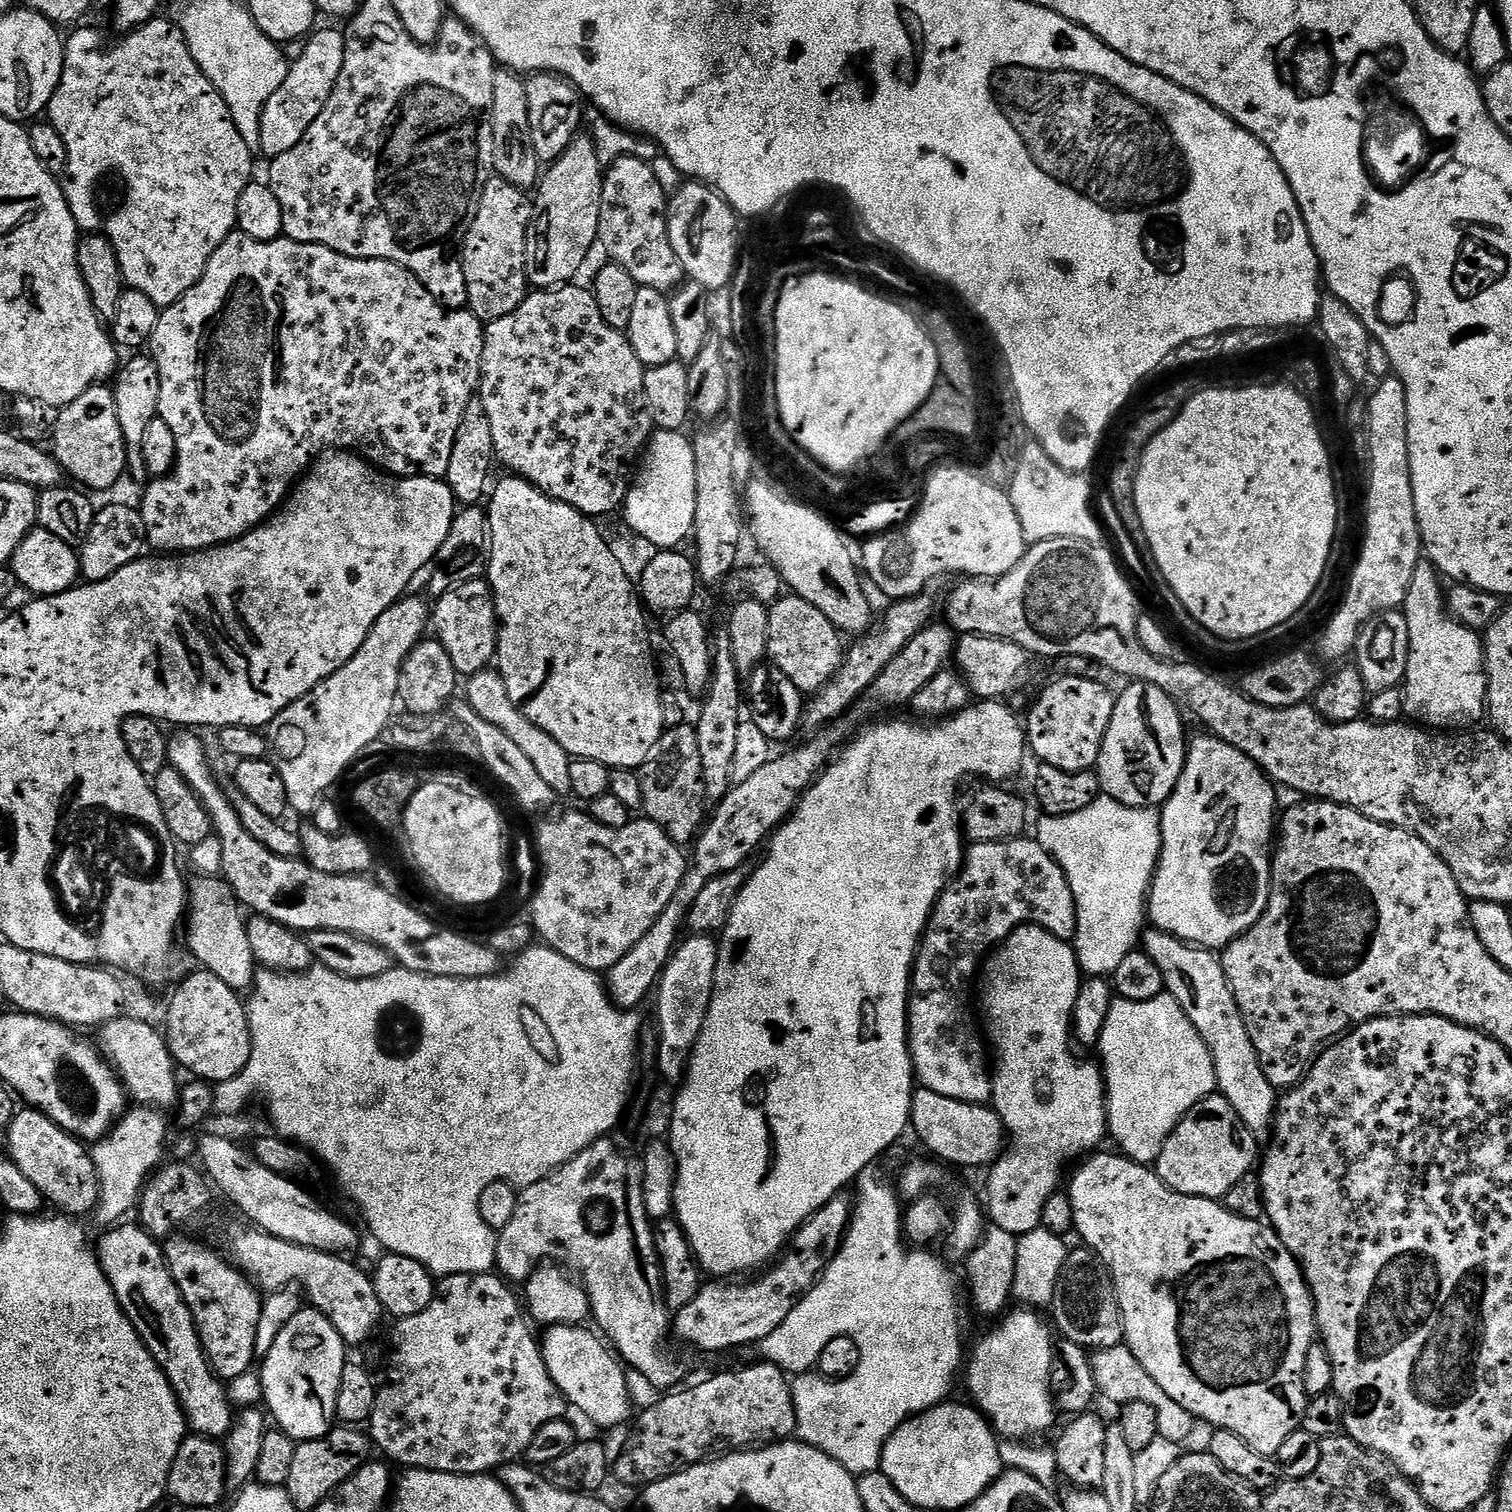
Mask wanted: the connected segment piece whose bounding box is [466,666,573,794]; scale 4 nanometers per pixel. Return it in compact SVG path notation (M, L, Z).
M489 666L480 672L475 672L473 676L467 677L466 684L468 684L466 699L475 712L482 718L486 718L486 722L490 722L492 726L498 726L498 730L505 732L525 752L526 758L530 758L530 763L538 770L538 775L557 794L571 793L570 762L573 757L568 755L568 751L562 745L554 742L554 738L550 738L550 734L546 734L546 730L534 726L534 722L530 722L530 718L526 718L526 714L522 710L518 710L518 706L514 706L514 702L510 702L510 694L506 691L506 682L502 682L500 671Z

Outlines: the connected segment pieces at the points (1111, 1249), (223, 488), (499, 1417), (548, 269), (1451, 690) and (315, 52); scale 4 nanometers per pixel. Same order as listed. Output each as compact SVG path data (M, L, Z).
M1105 1150L1097 1151L1095 1154L1089 1155L1087 1159L1079 1165L1080 1169L1071 1176L1066 1184L1066 1191L1070 1202L1074 1206L1074 1232L1080 1235L1083 1247L1091 1248L1097 1253L1101 1260L1105 1261L1108 1266L1108 1272L1112 1276L1112 1285L1116 1288L1116 1301L1120 1307L1120 1319L1124 1322L1124 1344L1134 1354L1134 1358L1138 1358L1138 1362L1142 1362L1142 1366L1146 1370L1146 1374L1150 1374L1150 1378L1154 1378L1154 1382L1158 1382L1158 1386L1162 1386L1162 1390L1166 1390L1166 1394L1170 1394L1170 1398L1174 1398L1174 1402L1178 1402L1178 1406L1182 1406L1197 1421L1205 1420L1206 1423L1212 1424L1213 1429L1225 1428L1234 1434L1238 1434L1238 1438L1242 1438L1242 1442L1247 1442L1249 1446L1254 1446L1254 1450L1258 1450L1258 1454L1266 1454L1267 1456L1275 1456L1276 1451L1282 1446L1282 1442L1286 1442L1286 1438L1290 1438L1290 1434L1301 1431L1304 1415L1306 1414L1306 1406L1310 1399L1306 1386L1304 1385L1304 1371L1306 1370L1306 1354L1310 1354L1310 1346L1314 1343L1318 1336L1316 1326L1316 1308L1312 1305L1312 1293L1308 1290L1308 1284L1304 1281L1304 1274L1300 1270L1300 1263L1297 1262L1290 1254L1290 1250L1286 1250L1286 1246L1278 1238L1276 1231L1267 1223L1258 1220L1247 1220L1246 1218L1238 1218L1234 1213L1228 1211L1223 1203L1215 1200L1207 1200L1206 1198L1198 1198L1197 1196L1187 1196L1186 1194L1178 1194L1174 1190L1170 1190L1160 1181L1160 1177L1156 1175L1151 1167L1136 1164L1123 1154L1115 1154L1111 1156Z
M234 230L214 250L202 278L196 283L186 295L178 302L174 302L169 308L163 309L158 318L158 326L154 326L154 334L146 345L152 360L158 366L158 382L160 383L160 393L158 394L158 419L166 422L176 439L176 467L172 469L169 476L162 476L153 479L147 485L144 492L144 501L138 504L142 518L146 522L146 534L148 535L147 547L160 554L187 554L189 552L203 552L205 548L217 548L219 544L228 544L231 540L238 539L239 536L246 535L253 528L260 527L265 520L269 519L285 503L286 497L291 493L294 485L312 467L312 463L317 456L329 450L347 450L355 452L357 456L364 457L369 464L376 465L390 476L431 476L433 478L444 478L448 475L450 466L450 454L454 451L454 434L458 434L458 426L462 426L462 414L466 414L466 406L477 395L480 387L480 367L482 366L482 350L484 349L485 321L479 320L473 312L467 310L453 310L445 308L422 286L422 282L413 272L407 272L402 266L394 262L385 260L359 260L338 254L326 246L317 244L303 244L297 240L281 238L278 240L255 240L246 233Z
M475 1272L474 1274L454 1274L453 1276L445 1276L439 1281L439 1283L437 1283L435 1300L430 1302L430 1306L426 1306L426 1310L422 1310L422 1314L410 1314L409 1316L405 1316L395 1321L396 1329L392 1332L392 1361L388 1364L388 1381L386 1381L385 1384L382 1384L382 1387L376 1393L376 1405L372 1411L372 1419L370 1421L370 1439L373 1445L375 1445L379 1451L381 1448L381 1450L389 1456L387 1459L391 1461L393 1465L405 1464L403 1467L408 1470L425 1468L431 1472L462 1474L463 1476L483 1476L485 1474L492 1474L503 1468L506 1464L519 1461L521 1457L527 1453L530 1442L534 1442L534 1436L538 1434L538 1430L542 1430L542 1426L546 1426L546 1422L565 1419L566 1412L564 1412L564 1408L566 1409L566 1401L562 1393L558 1390L554 1378L550 1378L550 1370L546 1370L546 1362L544 1361L544 1353L541 1345L538 1343L537 1337L536 1340L532 1337L533 1325L530 1323L529 1317L526 1315L525 1309L522 1307L518 1296L518 1301L516 1301L515 1294L507 1287L511 1288L499 1275L493 1274L492 1272Z
M581 134L562 153L543 169L540 183L534 189L535 215L526 242L526 274L533 289L558 288L571 284L584 268L588 255L598 244L600 215L602 214L602 186L604 185L605 165L600 163L598 150L594 150L591 135Z
M1421 562L1414 570L1414 578L1410 582L1410 590L1406 594L1404 603L1402 605L1402 611L1406 618L1406 626L1410 630L1410 654L1408 655L1408 669L1404 675L1404 683L1402 685L1402 691L1404 694L1404 714L1409 721L1415 722L1420 726L1427 726L1432 730L1468 730L1476 724L1480 719L1485 719L1486 705L1488 702L1488 673L1484 671L1484 642L1481 633L1475 632L1472 628L1467 628L1464 624L1458 620L1453 620L1447 607L1446 607L1446 592L1442 587L1440 589L1440 583L1442 583L1441 577L1438 575L1435 568L1431 563Z
M339 27L322 28L307 37L300 57L291 61L282 86L270 94L270 102L266 102L262 110L259 151L265 152L265 157L286 154L286 150L302 142L302 134L306 134L314 118L322 114L322 106L326 106L334 90L334 82L338 82L338 74L342 74L342 58L346 54L343 31Z

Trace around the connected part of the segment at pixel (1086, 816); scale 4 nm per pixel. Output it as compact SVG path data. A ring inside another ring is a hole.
M1106 795L1090 802L1086 810L1065 816L1041 815L1034 838L1051 854L1070 882L1076 903L1076 960L1085 977L1111 977L1126 958L1137 951L1146 928L1146 905L1156 861L1160 859L1160 812L1155 808L1131 808Z

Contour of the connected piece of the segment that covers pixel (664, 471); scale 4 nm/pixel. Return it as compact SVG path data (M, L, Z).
M653 431L652 439L642 453L632 486L628 489L628 496L624 500L622 517L628 523L630 531L641 536L648 544L653 544L656 550L676 550L681 547L684 539L693 535L696 523L694 510L696 509L696 463L692 441L683 431L661 432Z

